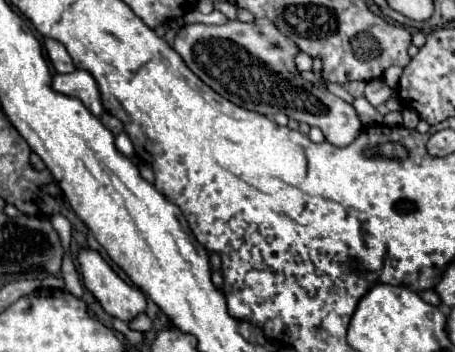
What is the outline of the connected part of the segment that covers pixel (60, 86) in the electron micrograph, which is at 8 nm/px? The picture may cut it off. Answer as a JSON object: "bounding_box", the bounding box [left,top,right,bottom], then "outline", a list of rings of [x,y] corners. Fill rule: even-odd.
{"bounding_box":[53,69,103,117],"outline":[[[77,69],[69,75],[53,75],[53,89],[59,93],[65,93],[69,97],[77,97],[83,101],[83,105],[99,117],[103,113],[103,105],[99,99],[99,87],[93,79],[93,75],[85,69]]]}

